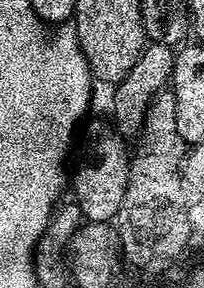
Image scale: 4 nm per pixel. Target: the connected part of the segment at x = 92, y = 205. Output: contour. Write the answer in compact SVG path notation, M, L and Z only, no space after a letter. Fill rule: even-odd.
M99 124L92 126L92 140L88 142L79 165L76 168L74 165L69 180L70 191L75 191L74 203L79 205L84 221L92 224L114 221L121 209L121 200L125 198L126 186L133 176L132 157L127 154L128 141L110 127L107 128L102 128Z

